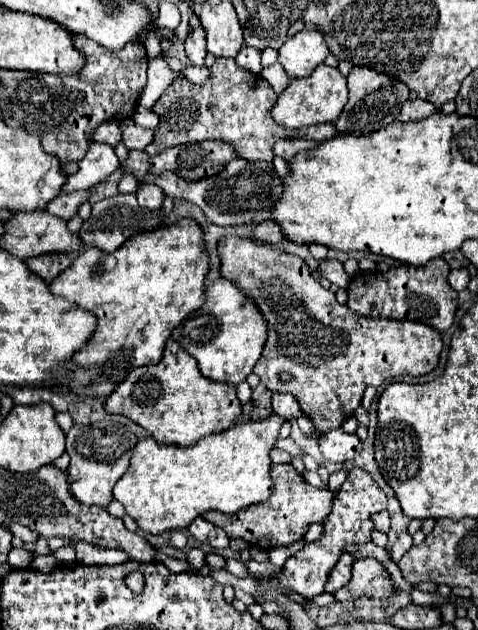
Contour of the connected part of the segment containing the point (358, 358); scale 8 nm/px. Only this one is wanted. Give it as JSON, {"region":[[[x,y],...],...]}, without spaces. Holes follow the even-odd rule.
{"region":[[[226,235],[218,239],[220,255],[220,275],[232,281],[248,299],[254,299],[260,315],[268,323],[268,339],[264,345],[262,359],[256,363],[254,373],[260,377],[272,393],[288,391],[294,395],[302,411],[314,421],[318,433],[338,429],[346,417],[354,413],[362,403],[362,393],[368,385],[380,387],[384,379],[396,375],[426,375],[438,365],[442,351],[442,337],[436,329],[416,323],[416,321],[394,321],[394,319],[372,319],[354,313],[350,307],[344,307],[336,301],[336,295],[320,285],[308,269],[308,265],[286,251],[258,243],[252,239],[242,239],[238,235]],[[280,371],[294,375],[294,381],[282,383],[278,379]]]}

